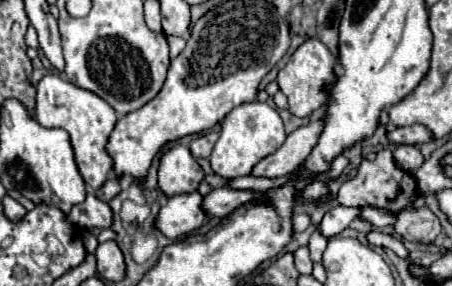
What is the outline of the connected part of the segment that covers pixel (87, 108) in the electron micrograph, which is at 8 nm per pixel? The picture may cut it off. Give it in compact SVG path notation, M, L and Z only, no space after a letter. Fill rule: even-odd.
M47 74L39 84L37 84L37 108L35 116L41 126L45 128L63 128L71 136L71 144L75 150L75 160L79 166L79 172L87 184L89 190L97 192L105 180L109 178L113 170L113 160L107 154L107 142L109 134L115 128L115 110L97 94L83 90L67 80L63 80L57 74Z

